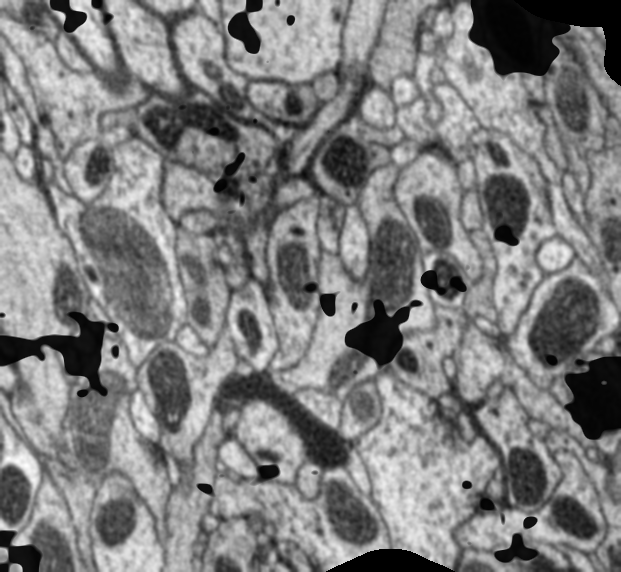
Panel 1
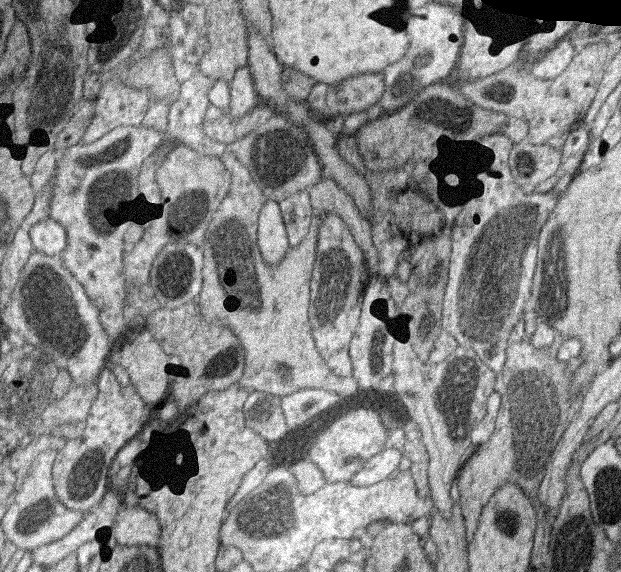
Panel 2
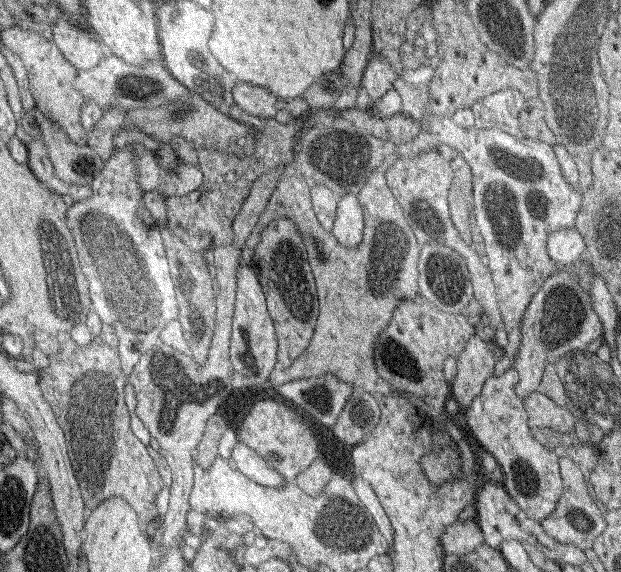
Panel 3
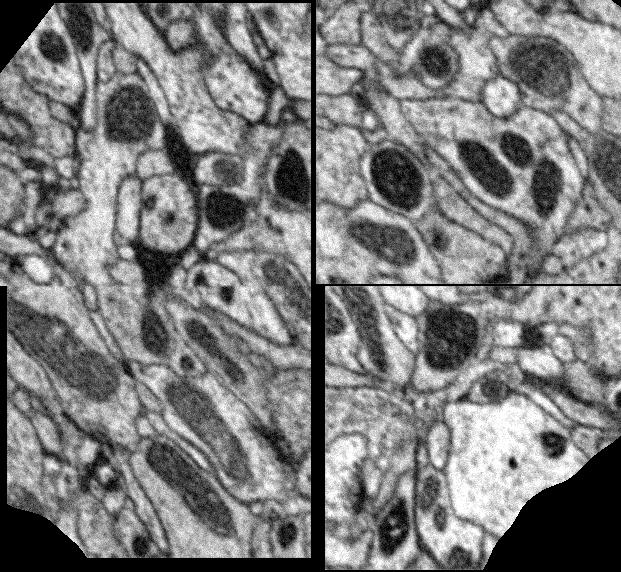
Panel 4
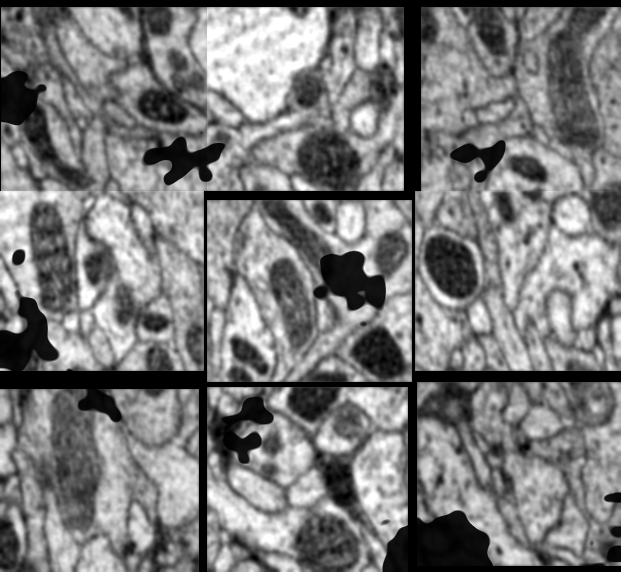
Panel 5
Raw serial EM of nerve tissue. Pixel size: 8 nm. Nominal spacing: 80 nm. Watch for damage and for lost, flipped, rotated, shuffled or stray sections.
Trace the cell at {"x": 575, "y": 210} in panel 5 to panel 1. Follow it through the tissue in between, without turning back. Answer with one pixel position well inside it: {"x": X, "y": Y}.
{"x": 554, "y": 255}

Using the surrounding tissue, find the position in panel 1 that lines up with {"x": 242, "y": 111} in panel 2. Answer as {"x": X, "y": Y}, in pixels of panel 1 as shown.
{"x": 375, "y": 115}

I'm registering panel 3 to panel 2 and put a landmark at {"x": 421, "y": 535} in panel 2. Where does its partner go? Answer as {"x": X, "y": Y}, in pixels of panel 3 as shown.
{"x": 204, "y": 532}

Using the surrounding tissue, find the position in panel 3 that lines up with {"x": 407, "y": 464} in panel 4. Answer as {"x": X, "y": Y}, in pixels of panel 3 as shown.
{"x": 211, "y": 117}

